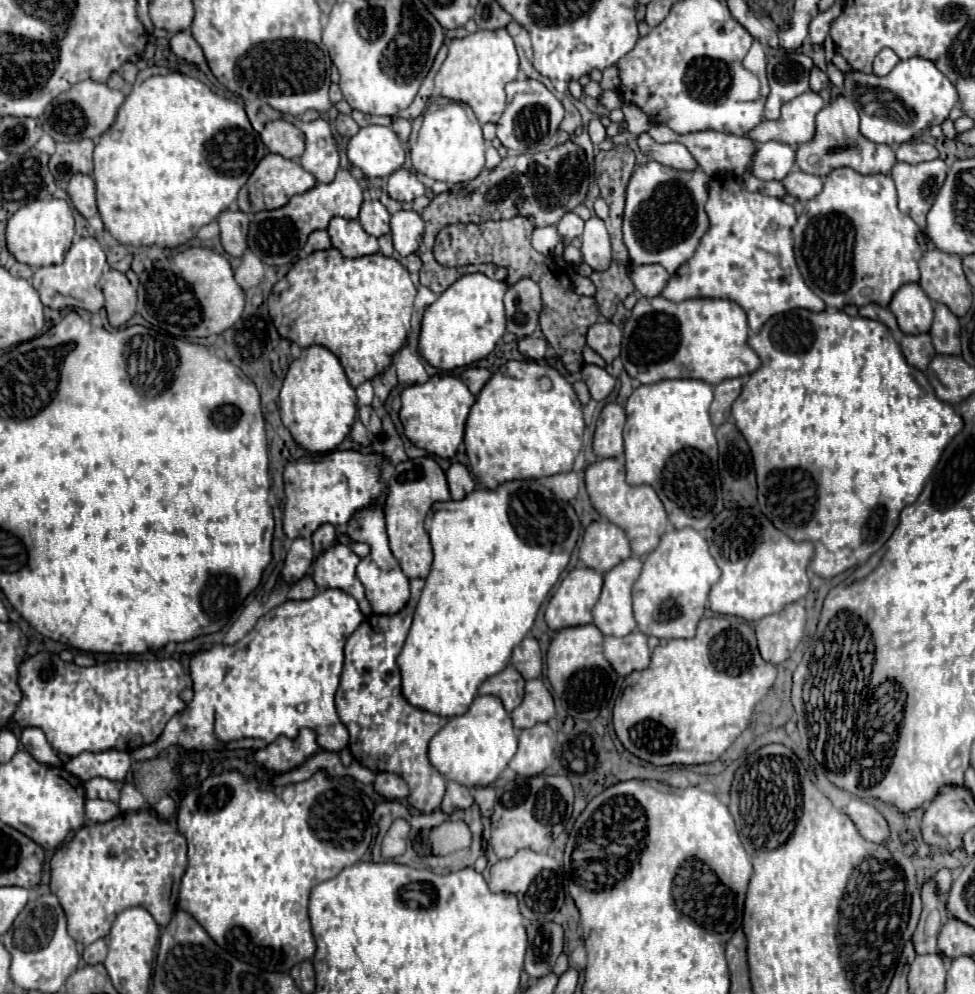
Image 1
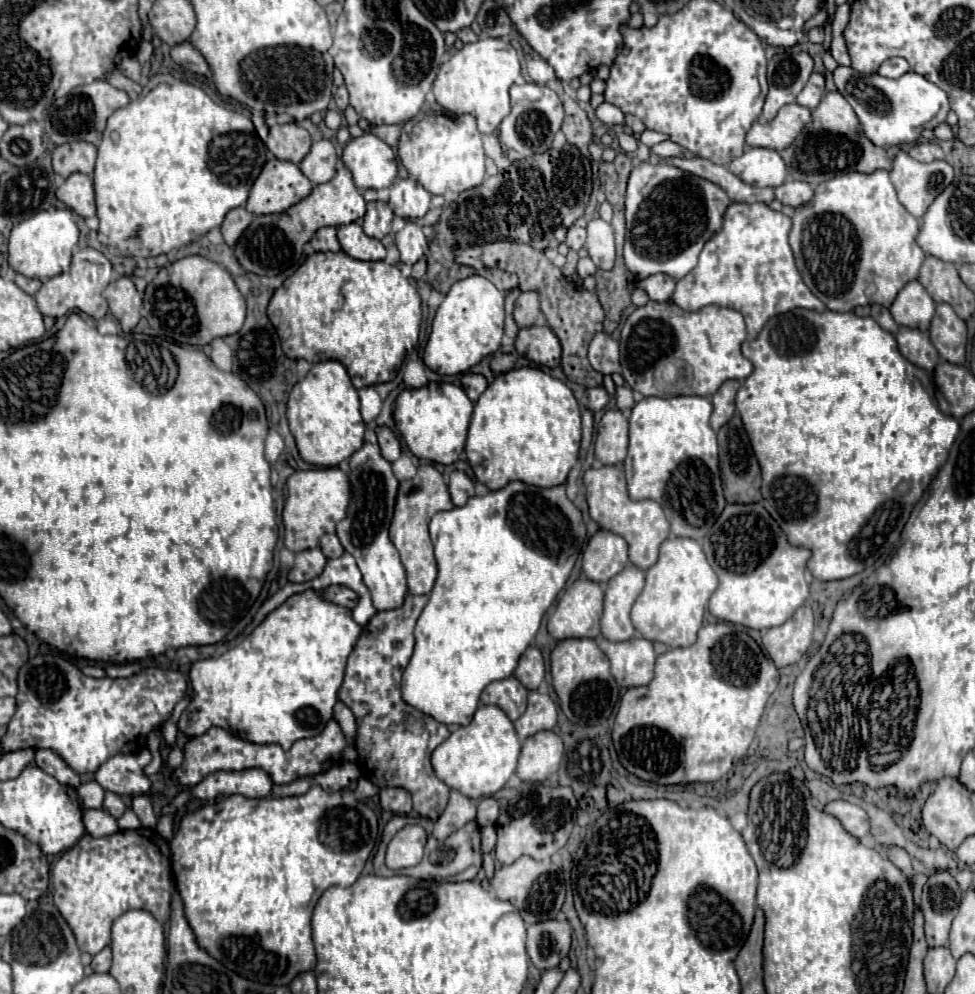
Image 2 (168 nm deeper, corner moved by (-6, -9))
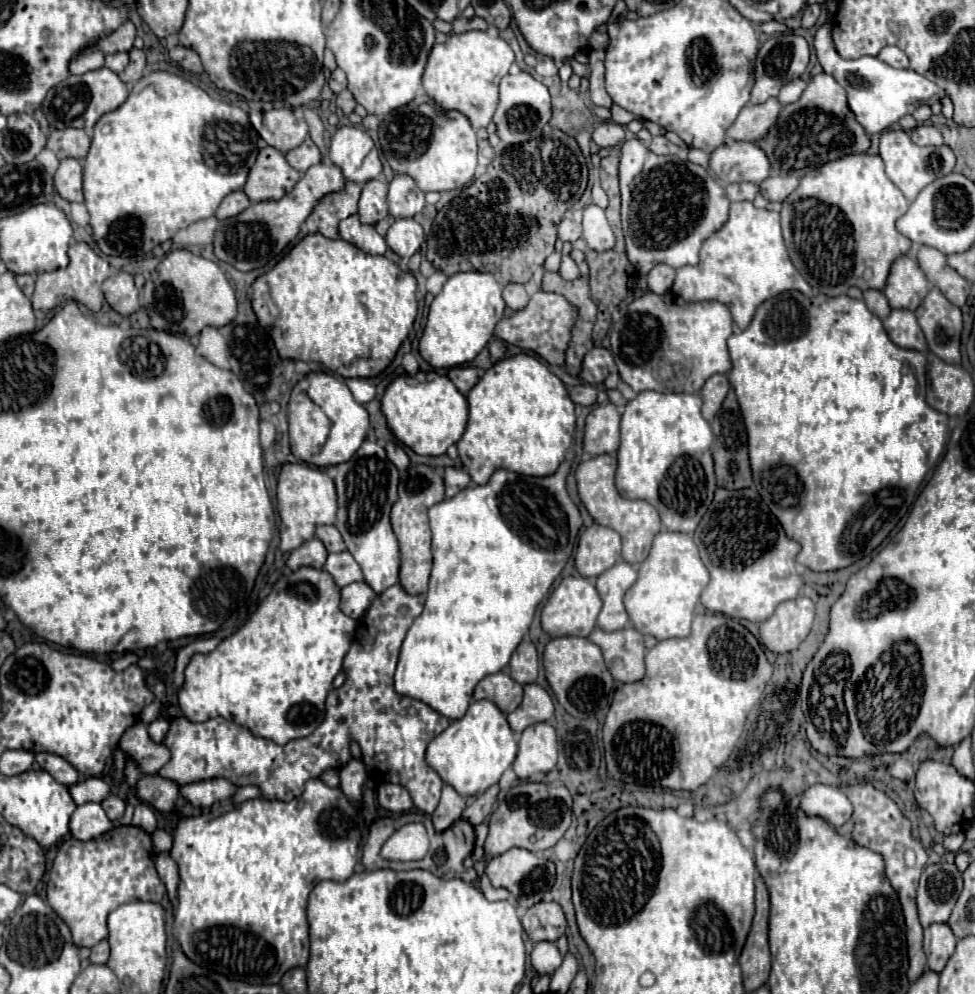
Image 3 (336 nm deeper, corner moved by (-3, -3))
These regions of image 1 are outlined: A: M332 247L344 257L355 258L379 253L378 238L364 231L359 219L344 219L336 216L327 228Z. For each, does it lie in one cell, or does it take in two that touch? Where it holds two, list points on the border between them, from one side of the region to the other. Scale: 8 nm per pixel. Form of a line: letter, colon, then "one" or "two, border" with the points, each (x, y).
A: one

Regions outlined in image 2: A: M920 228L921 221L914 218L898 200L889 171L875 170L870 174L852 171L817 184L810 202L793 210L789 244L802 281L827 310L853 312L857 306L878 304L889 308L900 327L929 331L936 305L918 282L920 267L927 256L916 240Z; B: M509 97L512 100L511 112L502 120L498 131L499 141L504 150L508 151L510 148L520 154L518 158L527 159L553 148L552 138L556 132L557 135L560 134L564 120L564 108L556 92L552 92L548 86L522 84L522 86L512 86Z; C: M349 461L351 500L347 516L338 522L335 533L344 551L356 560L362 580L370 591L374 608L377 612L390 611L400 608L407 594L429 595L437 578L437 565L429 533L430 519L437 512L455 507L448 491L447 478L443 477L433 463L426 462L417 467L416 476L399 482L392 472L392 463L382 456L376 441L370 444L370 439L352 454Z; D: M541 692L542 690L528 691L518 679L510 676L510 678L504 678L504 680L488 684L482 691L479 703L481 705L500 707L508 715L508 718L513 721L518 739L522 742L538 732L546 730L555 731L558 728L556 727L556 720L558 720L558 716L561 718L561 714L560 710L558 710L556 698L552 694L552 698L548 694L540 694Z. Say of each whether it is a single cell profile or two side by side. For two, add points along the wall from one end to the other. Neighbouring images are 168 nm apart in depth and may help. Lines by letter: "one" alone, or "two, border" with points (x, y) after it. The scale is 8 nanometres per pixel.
A: two, border (917, 279), (910, 281), (895, 296), (889, 307)
B: one
C: two, border (399, 482), (388, 536), (404, 568), (409, 593)
D: two, border (529, 691), (527, 693), (525, 709), (513, 721)

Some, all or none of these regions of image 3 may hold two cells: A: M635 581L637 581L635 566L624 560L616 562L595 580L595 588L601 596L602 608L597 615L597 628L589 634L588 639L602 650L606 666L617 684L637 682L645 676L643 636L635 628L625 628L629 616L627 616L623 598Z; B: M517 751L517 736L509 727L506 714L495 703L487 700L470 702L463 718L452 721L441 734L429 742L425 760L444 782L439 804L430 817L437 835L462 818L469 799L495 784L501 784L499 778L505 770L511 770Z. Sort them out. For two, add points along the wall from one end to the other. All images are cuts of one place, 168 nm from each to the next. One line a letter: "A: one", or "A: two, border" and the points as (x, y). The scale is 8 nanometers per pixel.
A: two, border (597, 628), (599, 627), (606, 631), (624, 628)
B: two, border (444, 784), (448, 783), (467, 800)

